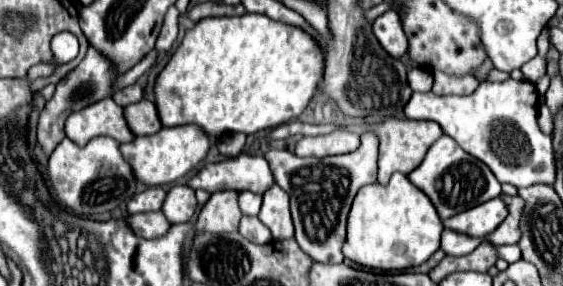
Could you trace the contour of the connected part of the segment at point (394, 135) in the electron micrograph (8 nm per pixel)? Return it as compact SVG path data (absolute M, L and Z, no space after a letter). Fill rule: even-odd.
M390 117L382 123L374 123L374 125L360 125L356 131L358 133L372 131L372 133L378 135L378 141L380 141L378 183L380 185L386 185L394 171L400 171L404 175L414 171L424 161L426 151L430 149L430 145L444 135L442 127L436 121L410 121L410 119L396 119L396 117Z

